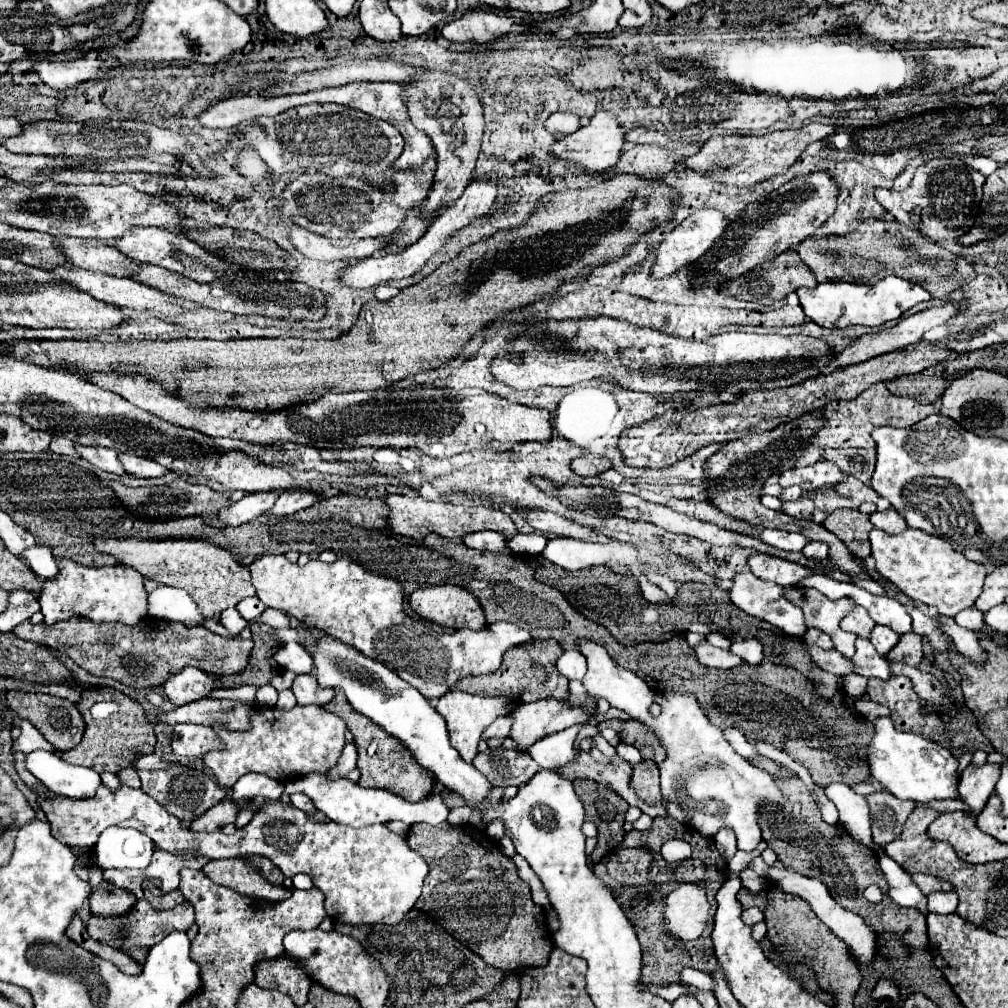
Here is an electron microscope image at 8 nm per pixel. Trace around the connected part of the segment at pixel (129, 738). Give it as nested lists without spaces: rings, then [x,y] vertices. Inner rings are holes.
[[[114,688],[84,690],[82,700],[76,706],[88,726],[86,726],[82,742],[74,746],[72,750],[60,754],[62,760],[92,768],[98,774],[102,772],[118,774],[124,768],[132,768],[134,760],[138,760],[140,756],[154,752],[156,736],[154,736],[152,724],[146,720],[142,706],[130,696],[124,696],[122,692]]]

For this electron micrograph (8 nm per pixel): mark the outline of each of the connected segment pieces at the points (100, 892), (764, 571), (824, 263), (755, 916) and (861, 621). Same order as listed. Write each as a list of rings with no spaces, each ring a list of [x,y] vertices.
[[[98,866],[92,868],[90,880],[100,880],[96,884],[96,894],[90,898],[90,912],[96,918],[120,918],[128,916],[132,906],[136,904],[136,896],[122,888],[116,888],[102,878],[102,870]]]
[[[754,554],[748,558],[748,568],[752,570],[754,576],[762,580],[772,580],[784,588],[796,586],[802,578],[810,576],[812,572],[816,574],[816,568],[800,566],[792,560],[770,556],[770,554]]]
[[[868,218],[844,236],[806,238],[796,246],[800,260],[812,270],[818,282],[854,282],[876,284],[886,276],[900,276],[912,280],[932,294],[932,298],[946,298],[952,290],[970,282],[976,274],[972,264],[930,242],[918,228],[904,226],[898,220]]]
[[[752,906],[752,908],[746,908],[744,912],[742,912],[742,920],[748,924],[748,926],[752,926],[754,922],[760,922],[764,918],[764,914],[762,914],[762,910],[758,908],[758,906]]]
[[[854,606],[852,612],[848,612],[840,622],[842,630],[852,632],[858,638],[868,638],[874,626],[876,626],[876,622],[870,618],[870,614],[862,606]]]

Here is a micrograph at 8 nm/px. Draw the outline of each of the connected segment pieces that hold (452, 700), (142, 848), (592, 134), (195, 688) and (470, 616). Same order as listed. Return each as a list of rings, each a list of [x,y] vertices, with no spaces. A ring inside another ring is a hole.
[[[448,692],[444,694],[438,704],[436,710],[440,712],[440,716],[446,720],[448,732],[450,732],[450,744],[458,750],[458,754],[462,756],[464,762],[472,762],[476,752],[478,752],[478,742],[480,736],[484,732],[486,726],[490,726],[492,720],[496,720],[498,716],[504,716],[512,710],[514,702],[506,700],[506,698],[488,698],[488,696],[472,696],[466,692]]]
[[[106,828],[94,846],[96,864],[100,868],[144,868],[154,852],[154,842],[134,828]]]
[[[596,112],[594,118],[582,126],[578,132],[568,134],[564,138],[560,138],[554,148],[552,154],[556,154],[562,160],[574,160],[578,170],[586,170],[586,172],[604,172],[608,168],[614,168],[622,156],[622,148],[626,142],[626,134],[622,130],[622,126],[618,124],[618,118],[612,112]]]
[[[184,666],[182,670],[168,674],[162,688],[174,706],[182,706],[208,696],[218,688],[218,682],[194,666]]]
[[[444,584],[420,588],[410,596],[410,608],[438,626],[480,630],[486,626],[480,602],[464,588]]]

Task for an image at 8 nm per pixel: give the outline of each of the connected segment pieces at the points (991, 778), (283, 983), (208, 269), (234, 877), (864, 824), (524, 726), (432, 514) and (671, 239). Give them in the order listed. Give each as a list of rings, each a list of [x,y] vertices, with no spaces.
[[[984,764],[984,766],[968,766],[958,784],[960,800],[970,808],[966,812],[968,816],[978,816],[982,808],[986,806],[986,800],[994,792],[994,784],[1000,776],[1000,766],[996,764]]]
[[[284,956],[272,962],[262,962],[256,968],[256,984],[260,988],[288,994],[296,1006],[302,1006],[308,998],[308,976]]]
[[[134,226],[130,228],[124,236],[114,238],[112,242],[114,248],[118,248],[124,256],[132,258],[134,262],[146,262],[146,264],[154,264],[154,266],[162,266],[166,270],[174,270],[184,274],[186,278],[192,278],[196,282],[212,282],[216,276],[220,276],[222,272],[228,270],[228,264],[212,254],[208,254],[206,250],[202,250],[196,242],[188,240],[184,234],[176,234],[172,230],[164,230],[164,228],[152,228],[152,226]]]
[[[244,858],[234,860],[210,860],[202,872],[212,878],[212,882],[232,888],[240,894],[268,900],[268,902],[280,902],[286,900],[292,890],[286,890],[284,886],[276,886],[264,878],[260,870],[250,866]]]
[[[833,783],[825,786],[825,793],[840,812],[840,824],[846,828],[846,832],[866,844],[874,846],[870,838],[870,818],[868,818],[868,804],[866,798],[856,794],[848,784]]]
[[[552,698],[538,700],[532,704],[518,704],[516,710],[510,712],[510,716],[512,730],[508,738],[520,752],[528,752],[532,744],[554,732],[588,722],[588,714],[582,708]]]
[[[386,494],[382,500],[390,508],[388,530],[400,536],[414,538],[414,540],[422,540],[432,532],[442,538],[454,540],[454,538],[464,538],[466,534],[478,532],[478,530],[496,530],[496,532],[502,532],[510,540],[518,532],[510,516],[498,508],[430,502],[430,500],[424,500],[422,496],[398,496],[398,494]]]
[[[702,208],[702,210],[696,210],[678,228],[674,228],[670,234],[666,234],[666,238],[660,244],[658,254],[656,254],[654,278],[668,276],[668,274],[680,270],[682,266],[698,260],[706,250],[710,250],[710,246],[716,242],[716,238],[720,238],[724,234],[726,226],[728,226],[728,218],[724,216],[722,210],[718,210],[718,208]]]

